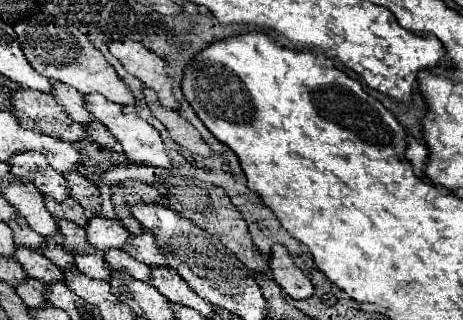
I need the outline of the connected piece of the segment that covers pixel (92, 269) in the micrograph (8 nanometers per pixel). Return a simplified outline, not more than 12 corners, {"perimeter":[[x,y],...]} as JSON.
{"perimeter":[[76,253],[74,265],[92,279],[110,279],[98,253]]}

